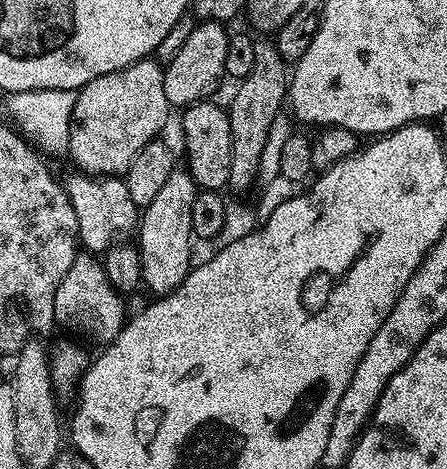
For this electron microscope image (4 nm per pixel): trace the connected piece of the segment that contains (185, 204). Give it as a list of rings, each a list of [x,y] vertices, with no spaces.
[[[177,167],[161,186],[161,192],[142,210],[137,226],[137,244],[141,255],[143,285],[151,288],[155,295],[172,293],[187,278],[193,265],[191,241],[193,242],[193,203],[201,190],[186,168]]]

